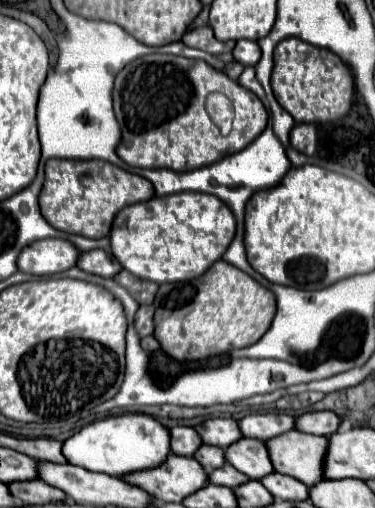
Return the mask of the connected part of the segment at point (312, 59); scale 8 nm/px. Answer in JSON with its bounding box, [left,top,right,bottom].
[271,38,355,122]

